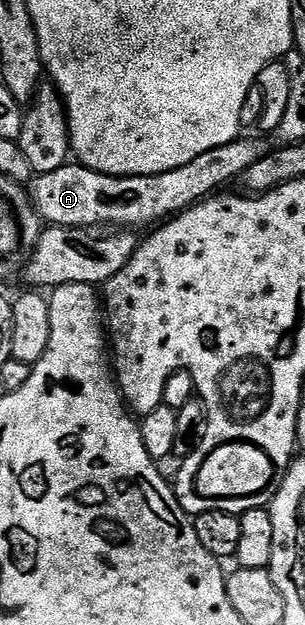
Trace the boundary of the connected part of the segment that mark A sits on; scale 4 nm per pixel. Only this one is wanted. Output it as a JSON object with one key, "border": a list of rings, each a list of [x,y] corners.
{"border":[[[240,138],[229,142],[225,146],[217,146],[217,150],[209,150],[205,154],[201,154],[201,158],[193,158],[191,162],[180,168],[173,168],[168,172],[161,172],[152,176],[110,176],[104,172],[94,172],[92,168],[87,167],[82,162],[68,162],[57,170],[44,172],[34,177],[33,203],[44,221],[51,220],[47,222],[65,228],[119,226],[124,222],[131,222],[127,220],[147,220],[150,216],[167,218],[202,201],[205,197],[220,189],[217,187],[227,183],[234,176],[235,179],[242,177],[243,172],[249,170],[249,166],[253,166],[260,155],[261,149],[253,141]]]}

